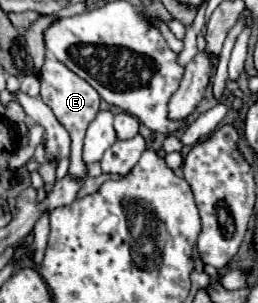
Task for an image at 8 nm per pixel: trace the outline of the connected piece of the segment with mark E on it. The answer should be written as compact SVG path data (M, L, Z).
M47 57L45 65L43 65L41 73L39 73L39 79L41 79L41 99L47 105L51 105L55 117L59 117L61 125L71 135L71 165L69 165L69 173L75 175L75 177L87 177L85 163L83 163L83 157L81 157L81 153L83 153L81 151L83 149L83 137L85 137L85 131L87 131L89 123L95 119L95 113L99 113L101 97L85 79L75 75L71 69L67 69L55 57Z

